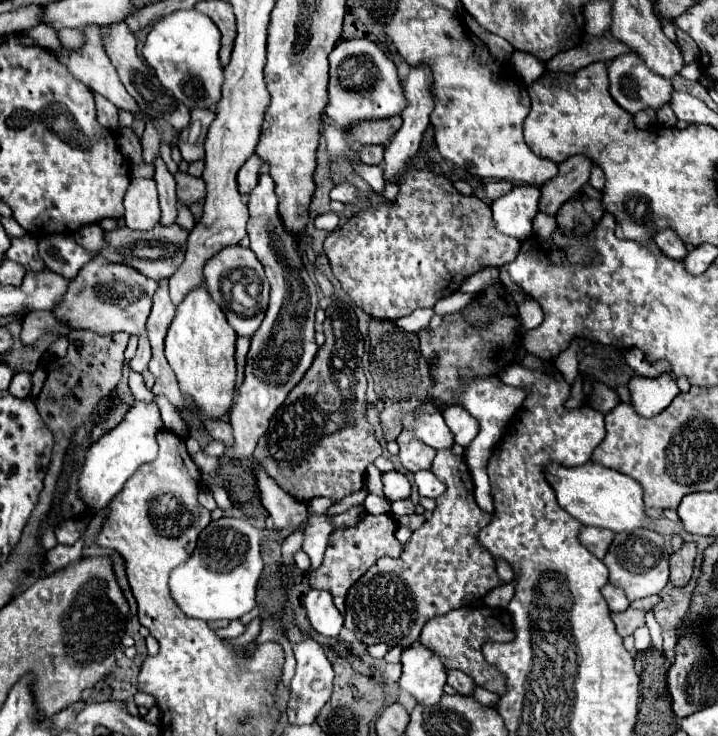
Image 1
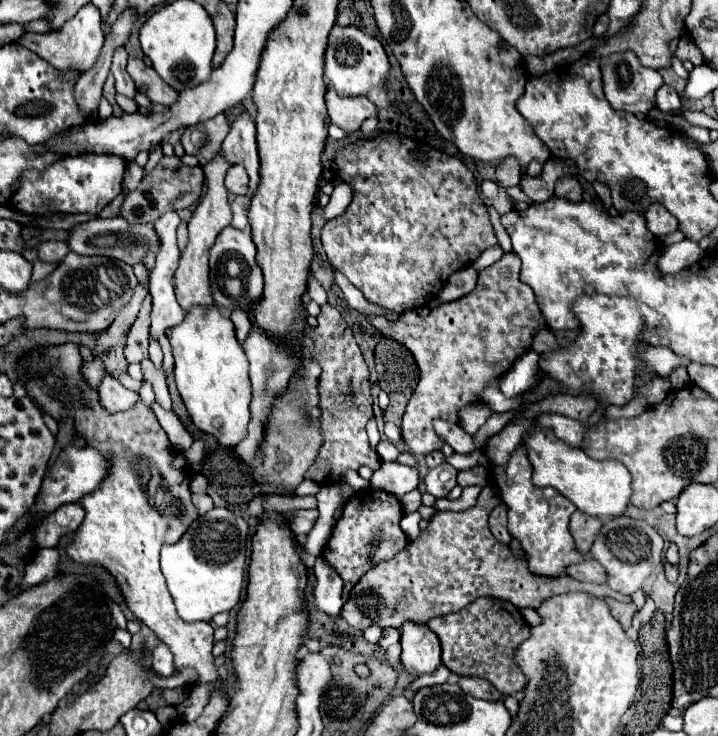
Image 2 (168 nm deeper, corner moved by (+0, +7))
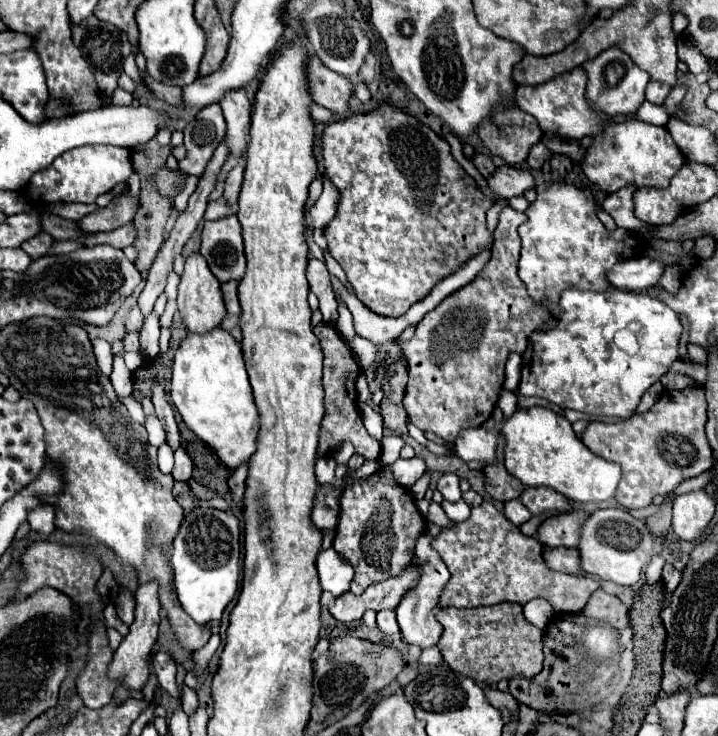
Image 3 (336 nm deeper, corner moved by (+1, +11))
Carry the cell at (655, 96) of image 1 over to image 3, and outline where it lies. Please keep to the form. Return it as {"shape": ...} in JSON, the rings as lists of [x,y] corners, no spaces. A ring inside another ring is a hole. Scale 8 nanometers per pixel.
{"shape":[[[608,48],[606,52],[598,54],[594,60],[588,60],[582,64],[582,68],[588,74],[586,84],[586,98],[590,108],[598,114],[616,116],[616,114],[634,114],[640,104],[644,102],[644,88],[650,82],[650,76],[640,70],[628,54],[624,54],[620,48]]]}

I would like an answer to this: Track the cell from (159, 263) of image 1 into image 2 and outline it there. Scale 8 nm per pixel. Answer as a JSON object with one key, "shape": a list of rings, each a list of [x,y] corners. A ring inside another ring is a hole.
{"shape":[[[123,216],[119,218],[97,218],[91,222],[83,222],[71,230],[69,246],[73,252],[81,256],[107,256],[115,260],[123,260],[131,266],[139,264],[143,260],[143,254],[159,250],[159,236],[155,232],[155,226],[149,224],[129,224]]]}

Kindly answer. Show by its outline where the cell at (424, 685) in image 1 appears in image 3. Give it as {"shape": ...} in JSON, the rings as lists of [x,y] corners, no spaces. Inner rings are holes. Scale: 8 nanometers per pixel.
{"shape":[[[422,534],[416,542],[414,548],[414,564],[420,568],[420,580],[414,586],[414,590],[410,590],[398,604],[396,608],[396,620],[400,626],[402,636],[406,638],[408,644],[416,644],[420,648],[430,648],[436,646],[442,634],[442,626],[434,616],[434,608],[438,606],[438,598],[446,586],[446,582],[450,580],[450,572],[446,568],[446,564],[442,562],[442,558],[438,556],[438,552],[430,546],[432,536],[430,534]]]}

